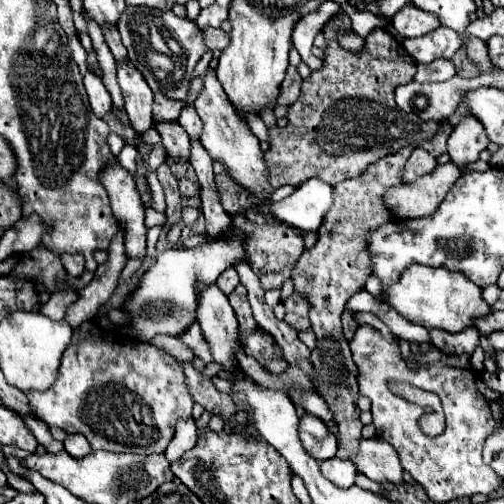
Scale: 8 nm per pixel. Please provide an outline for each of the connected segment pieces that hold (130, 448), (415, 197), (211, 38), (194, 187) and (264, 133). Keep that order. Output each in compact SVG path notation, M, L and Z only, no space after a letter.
M82 323L74 329L72 341L62 355L60 375L56 383L46 391L28 391L30 405L36 415L46 423L64 429L66 433L80 433L88 439L92 449L112 451L112 453L164 453L168 443L174 437L174 427L180 419L192 417L194 399L184 385L184 371L180 371L180 363L168 355L166 351L132 341L116 329L104 329L98 323Z
M454 163L438 165L432 173L422 175L412 183L402 183L400 187L392 187L388 195L384 195L384 203L388 203L388 211L396 215L396 219L414 219L432 215L438 205L444 201L452 183L460 177L460 171Z
M208 28L206 31L203 31L204 42L207 47L210 47L212 51L222 51L228 43L230 43L230 39L228 39L228 33L223 31L220 28Z
M182 179L180 181L180 193L182 193L182 197L198 197L200 195L200 185L190 181L190 179Z
M247 113L246 120L253 134L260 141L269 142L268 127L265 125L260 116L257 116L254 113Z

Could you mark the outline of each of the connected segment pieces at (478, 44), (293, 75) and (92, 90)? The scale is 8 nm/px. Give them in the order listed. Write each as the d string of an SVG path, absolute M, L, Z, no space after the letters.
M470 37L464 41L466 49L468 49L468 57L478 63L482 67L482 71L494 71L494 67L490 65L490 59L488 59L488 47L486 47L486 41L482 39L476 39L476 37Z
M288 67L286 69L286 79L280 87L280 97L276 101L276 105L292 105L296 101L296 97L300 95L300 85L302 85L302 79L296 71L296 67Z
M90 71L84 77L84 87L86 87L88 99L90 99L90 107L96 113L96 117L102 119L104 115L108 115L112 111L112 99L110 99L110 93L104 87L102 79Z

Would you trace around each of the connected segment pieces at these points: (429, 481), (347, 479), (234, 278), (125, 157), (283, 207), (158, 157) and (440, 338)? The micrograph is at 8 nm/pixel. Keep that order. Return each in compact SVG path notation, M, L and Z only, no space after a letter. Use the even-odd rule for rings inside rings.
M370 325L358 327L358 331L350 339L350 351L358 367L360 395L368 397L372 403L378 437L396 447L404 471L408 471L426 489L432 501L448 503L464 495L490 495L502 485L502 479L482 461L484 441L494 429L500 427L502 421L502 397L488 389L476 373L472 373L470 369L454 369L444 365L418 367L418 371L410 371L400 357L398 343L388 343ZM392 379L408 381L424 391L436 393L442 399L442 407L446 413L446 429L442 435L428 437L426 433L422 433L418 419L422 413L430 413L432 409L396 397L388 389L388 381Z
M326 459L320 463L320 471L322 475L334 483L340 489L348 489L350 485L354 485L354 477L356 477L356 467L352 461L346 459Z
M234 267L226 269L226 271L218 277L218 281L216 281L216 285L220 287L220 291L222 291L224 295L230 295L232 289L234 289L238 283L240 283L240 281L238 281L238 273L236 273Z
M126 143L124 149L122 149L120 155L118 155L118 161L120 161L130 173L134 173L134 171L136 171L136 157L138 157L136 147L134 147L132 143Z
M320 179L304 181L292 195L268 203L268 215L300 231L318 231L332 205L332 185Z
M154 147L148 158L148 171L158 169L164 163L166 154L163 147Z
M468 327L460 333L448 333L448 331L430 331L434 347L438 347L442 353L448 355L472 355L474 349L480 345L480 333L474 327Z

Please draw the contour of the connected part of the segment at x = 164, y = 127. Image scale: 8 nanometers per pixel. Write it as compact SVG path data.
M160 121L160 123L154 123L154 127L160 133L164 147L168 149L170 159L188 161L188 155L190 155L188 133L176 121Z

